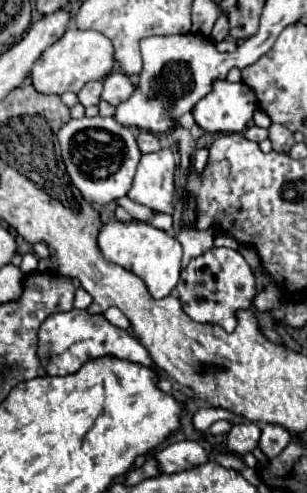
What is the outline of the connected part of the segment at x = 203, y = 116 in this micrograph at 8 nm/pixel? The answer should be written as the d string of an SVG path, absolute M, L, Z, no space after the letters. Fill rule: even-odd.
M227 79L215 81L211 93L191 111L197 125L209 133L241 133L253 117L257 97L253 89Z

